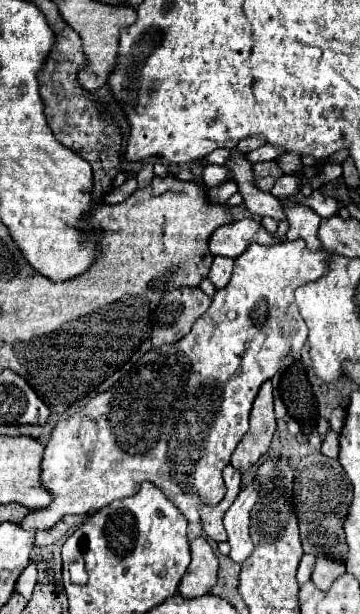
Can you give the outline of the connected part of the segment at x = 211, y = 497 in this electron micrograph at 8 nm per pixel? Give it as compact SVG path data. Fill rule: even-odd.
M303 239L281 241L281 243L269 245L269 247L267 245L259 245L259 243L249 245L249 249L239 259L235 259L235 269L233 269L233 277L231 277L229 285L215 293L215 297L211 301L211 307L195 321L195 325L193 325L189 335L185 335L181 341L177 341L175 347L165 349L167 351L165 355L155 355L155 359L153 357L149 357L149 359L143 357L139 361L139 365L135 365L129 373L125 373L125 377L121 377L121 381L117 381L113 387L109 387L107 391L103 391L97 397L93 397L81 411L77 411L69 419L63 419L63 421L55 423L55 427L51 431L51 439L45 445L45 453L43 453L43 461L41 461L41 477L39 477L41 479L41 487L47 493L51 493L51 503L47 507L31 511L19 525L23 529L51 529L65 515L91 515L91 513L99 511L101 507L109 505L111 501L135 495L139 491L141 483L145 483L145 481L157 485L181 509L181 513L187 517L189 523L201 523L199 507L201 505L215 507L225 497L225 483L221 479L221 471L223 471L225 465L229 465L229 459L231 459L237 443L243 439L243 435L249 429L249 413L251 413L251 405L253 405L253 399L257 397L259 387L277 373L279 363L281 363L283 357L287 357L289 353L299 351L307 341L307 325L305 325L303 317L299 315L299 309L295 305L295 295L293 293L295 293L297 287L301 287L301 285L305 285L309 281L315 281L317 277L323 277L329 271L329 259L331 259L329 253L325 253L323 249L311 253L305 247Z

